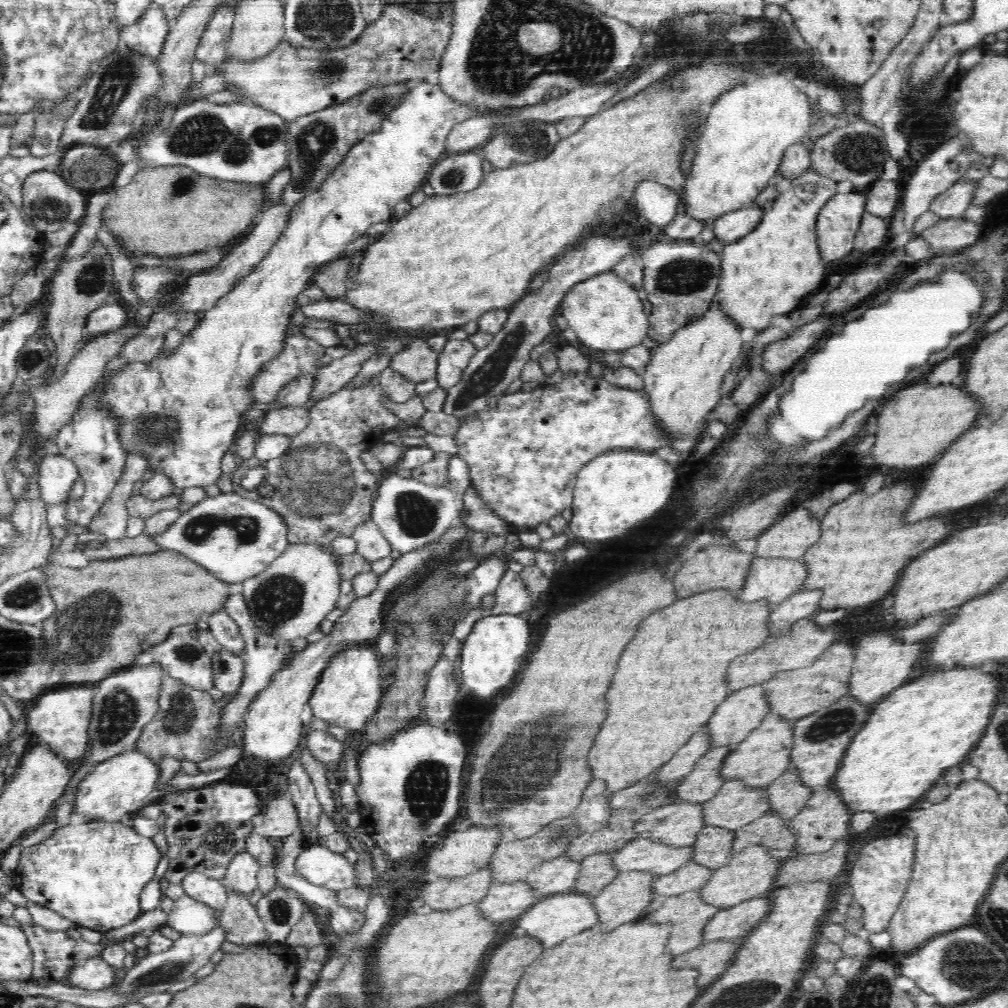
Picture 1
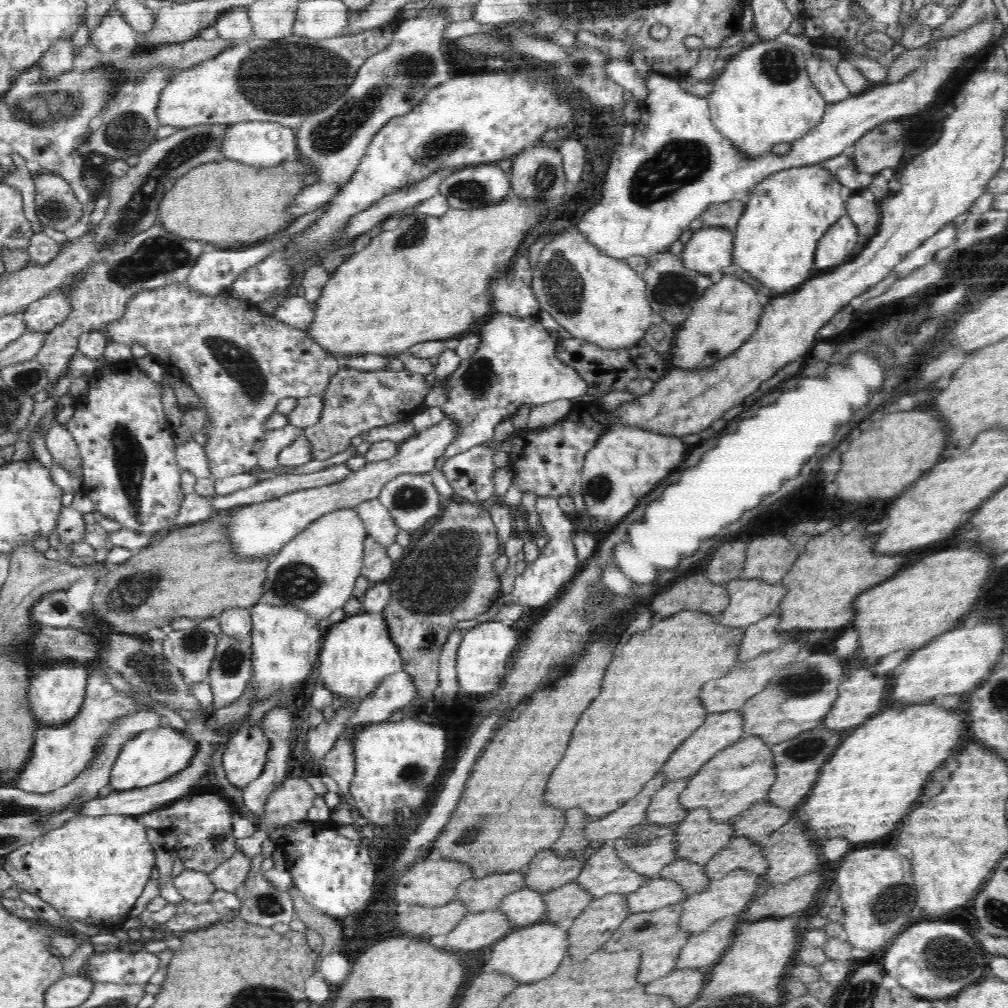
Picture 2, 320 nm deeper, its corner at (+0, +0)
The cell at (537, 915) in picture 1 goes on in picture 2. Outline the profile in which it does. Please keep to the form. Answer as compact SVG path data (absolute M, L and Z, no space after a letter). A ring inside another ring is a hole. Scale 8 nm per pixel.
M541 920L529 926L511 930L502 939L496 941L484 968L491 972L512 976L518 984L538 982L552 976L558 970L567 954L567 948L567 925Z

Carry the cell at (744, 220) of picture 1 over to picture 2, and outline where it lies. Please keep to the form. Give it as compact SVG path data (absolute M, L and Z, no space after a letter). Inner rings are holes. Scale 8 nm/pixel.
M704 226L702 229L696 231L689 241L684 244L681 252L681 259L686 268L696 270L700 274L706 274L716 277L724 266L733 264L732 252L734 248L735 233L730 232L727 228L721 226Z

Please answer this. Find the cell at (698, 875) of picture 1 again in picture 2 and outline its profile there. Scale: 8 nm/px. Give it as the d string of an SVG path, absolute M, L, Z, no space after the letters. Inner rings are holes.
M659 877L648 880L636 892L628 893L626 897L631 914L653 911L686 900L683 888L679 884Z

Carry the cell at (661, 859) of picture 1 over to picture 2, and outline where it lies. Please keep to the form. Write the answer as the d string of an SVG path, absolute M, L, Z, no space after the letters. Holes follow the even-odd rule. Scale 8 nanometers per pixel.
M602 844L602 846L591 855L579 872L579 876L575 879L575 882L577 882L577 885L582 890L591 892L591 895L595 899L606 896L612 892L627 895L628 893L636 892L640 886L648 880L652 880L650 877L644 877L642 874L634 872L618 857L618 852L612 844Z

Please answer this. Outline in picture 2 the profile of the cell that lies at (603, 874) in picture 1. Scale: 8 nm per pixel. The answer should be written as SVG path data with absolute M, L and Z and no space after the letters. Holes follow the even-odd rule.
M570 881L543 896L546 905L543 920L552 924L567 925L578 917L594 900L591 892L582 890L575 881Z

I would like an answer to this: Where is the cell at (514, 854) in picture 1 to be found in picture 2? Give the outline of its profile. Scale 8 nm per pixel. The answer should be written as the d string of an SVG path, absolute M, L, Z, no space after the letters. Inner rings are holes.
M522 870L500 872L482 879L464 881L458 887L456 899L469 912L484 912L495 910L505 896L522 888L525 888Z

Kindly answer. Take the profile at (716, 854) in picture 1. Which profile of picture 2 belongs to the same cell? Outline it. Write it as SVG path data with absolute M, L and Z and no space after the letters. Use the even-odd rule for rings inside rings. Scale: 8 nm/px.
M682 859L667 864L659 872L658 877L679 884L686 898L703 891L710 884L705 874L704 864L694 864Z

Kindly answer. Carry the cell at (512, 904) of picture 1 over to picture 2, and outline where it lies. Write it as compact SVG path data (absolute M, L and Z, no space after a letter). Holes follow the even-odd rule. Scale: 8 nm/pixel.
M497 908L484 912L469 912L447 934L448 949L460 954L481 949L502 939L512 929L512 922Z

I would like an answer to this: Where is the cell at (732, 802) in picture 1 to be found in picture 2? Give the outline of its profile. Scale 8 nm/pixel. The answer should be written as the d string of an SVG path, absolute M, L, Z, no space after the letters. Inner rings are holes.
M707 808L691 810L675 830L676 860L694 864L708 863L734 838L730 821L716 822Z

